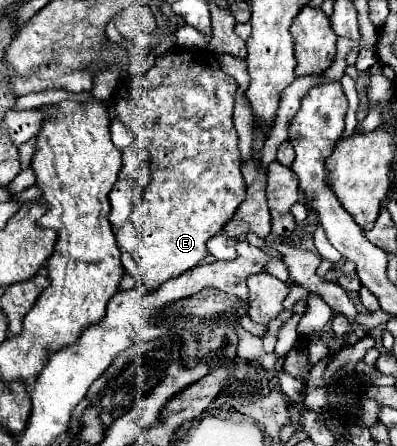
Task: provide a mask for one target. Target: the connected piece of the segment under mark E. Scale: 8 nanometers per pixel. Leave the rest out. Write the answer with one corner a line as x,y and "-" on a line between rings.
176,48
156,54
154,66
144,76
136,78
114,102
116,118
132,132
130,146
148,150
150,154
150,184
128,217
140,232
132,256
144,270
142,282
148,290
156,290
162,282
194,268
208,254
206,242
222,230
232,212
246,198
246,184
240,174
238,134
232,124
236,92
238,82
222,72
218,58
212,52
194,54

